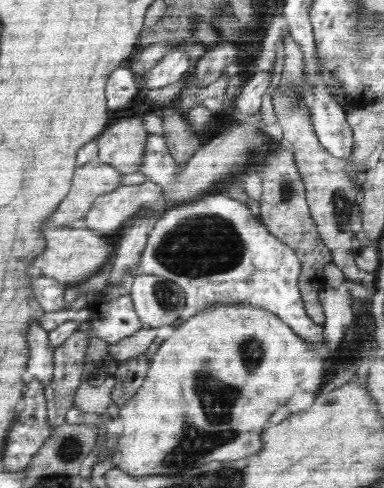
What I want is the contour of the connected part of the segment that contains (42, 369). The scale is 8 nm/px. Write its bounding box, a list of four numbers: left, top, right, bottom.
[26,323,55,388]

